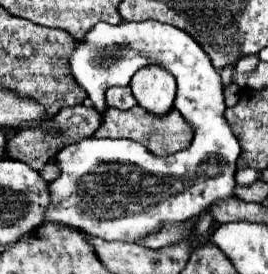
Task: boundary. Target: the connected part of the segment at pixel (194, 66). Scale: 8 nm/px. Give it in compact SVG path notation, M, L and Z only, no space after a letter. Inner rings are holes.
M123 21L121 25L109 25L109 23L97 23L89 33L87 39L77 45L77 49L71 55L71 71L77 83L85 87L89 93L89 99L93 103L105 101L105 91L113 85L129 85L131 77L137 69L157 63L165 67L175 77L177 90L173 107L195 127L193 143L167 157L155 157L151 155L141 143L135 143L131 139L83 139L79 143L73 143L65 149L61 149L55 157L59 163L59 177L49 185L49 207L45 211L43 223L55 223L59 227L71 227L81 233L89 233L95 237L103 237L107 241L123 239L135 243L137 239L145 249L161 249L169 247L173 243L179 243L181 239L189 239L189 231L193 231L193 223L197 223L197 215L201 215L211 203L219 199L227 199L233 195L235 189L235 163L239 157L239 141L231 133L231 127L227 125L223 113L225 113L225 99L223 99L223 87L219 71L211 65L207 53L195 43L191 35L185 31L165 25L159 21L141 21L141 23L129 23Z

